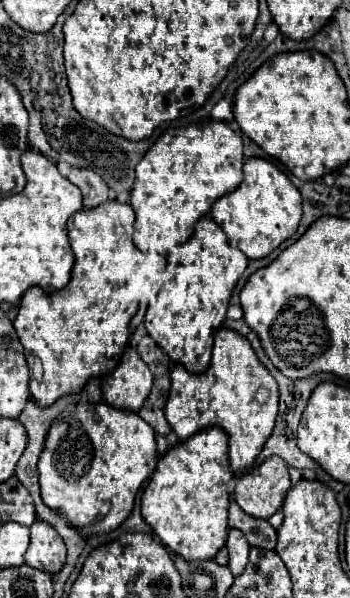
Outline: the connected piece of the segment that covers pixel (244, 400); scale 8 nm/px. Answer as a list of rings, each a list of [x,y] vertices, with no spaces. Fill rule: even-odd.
[[[220,329],[214,337],[212,363],[206,373],[194,375],[184,367],[176,365],[170,373],[172,387],[166,403],[166,421],[180,441],[186,441],[190,435],[206,427],[222,427],[228,433],[228,457],[234,473],[246,471],[252,467],[254,459],[262,451],[264,443],[274,431],[278,415],[278,383],[268,373],[266,367],[258,361],[246,337],[236,331]],[[260,389],[268,391],[266,401],[258,401],[256,393]]]

